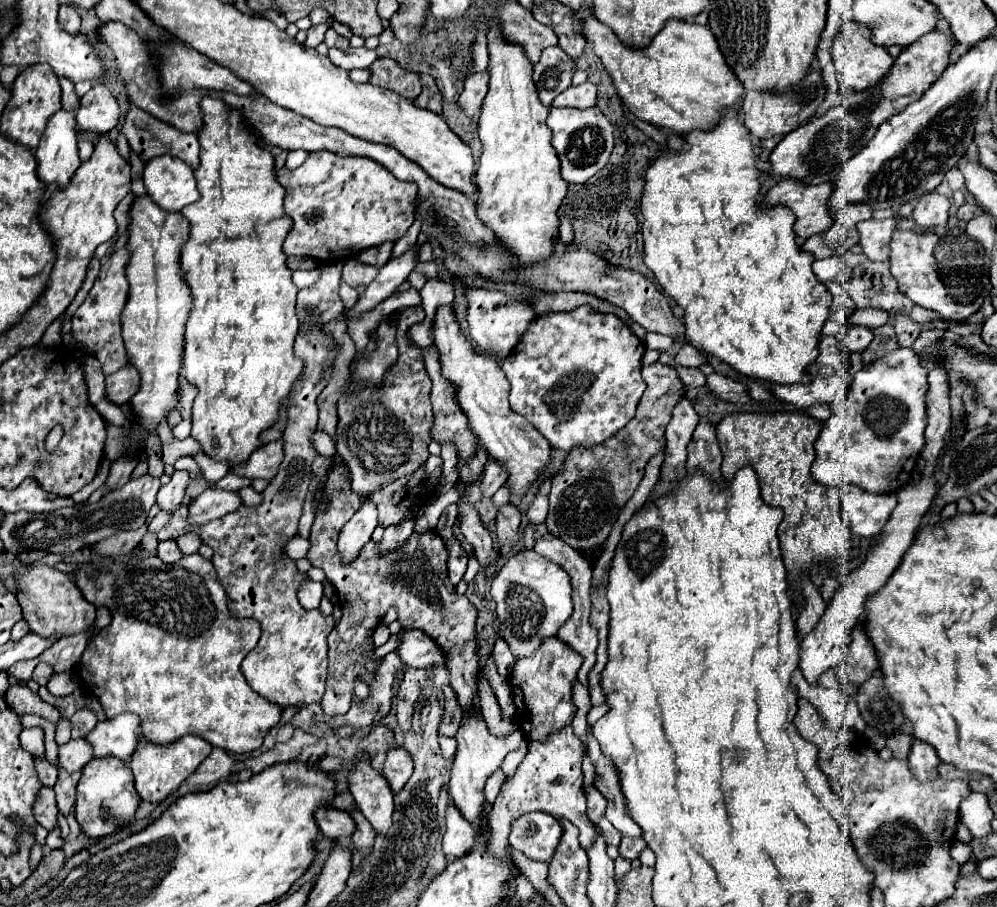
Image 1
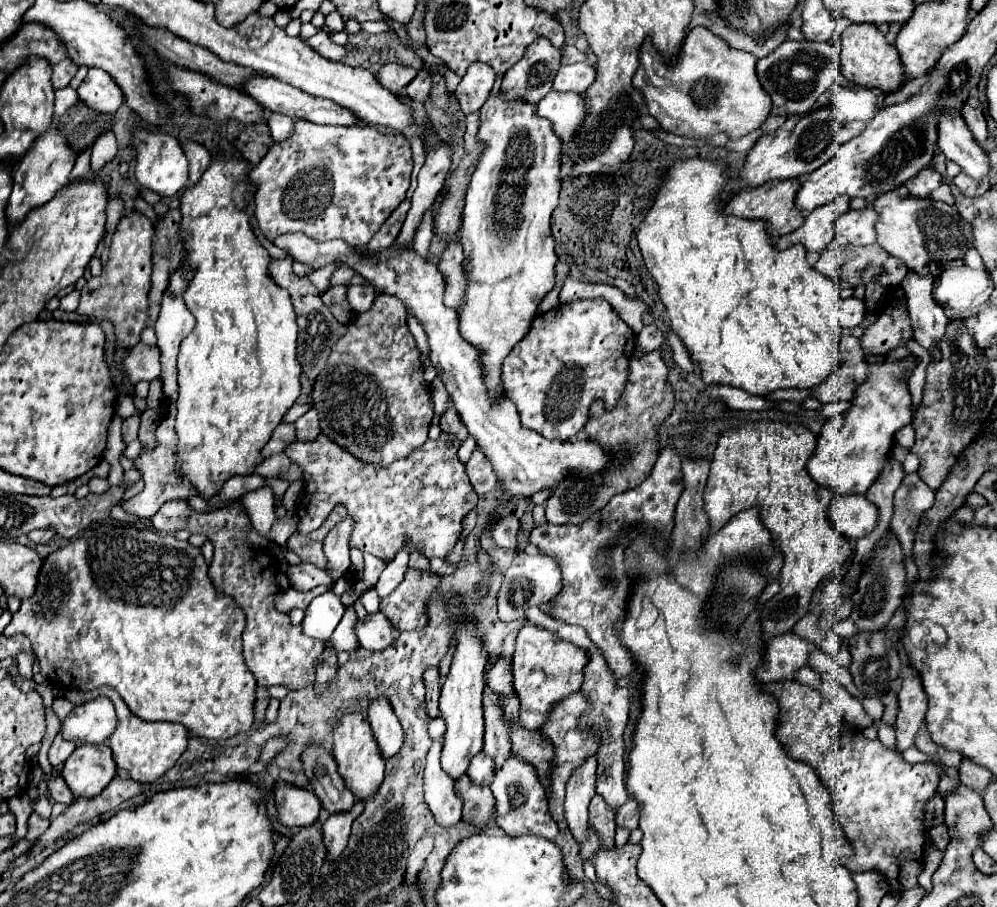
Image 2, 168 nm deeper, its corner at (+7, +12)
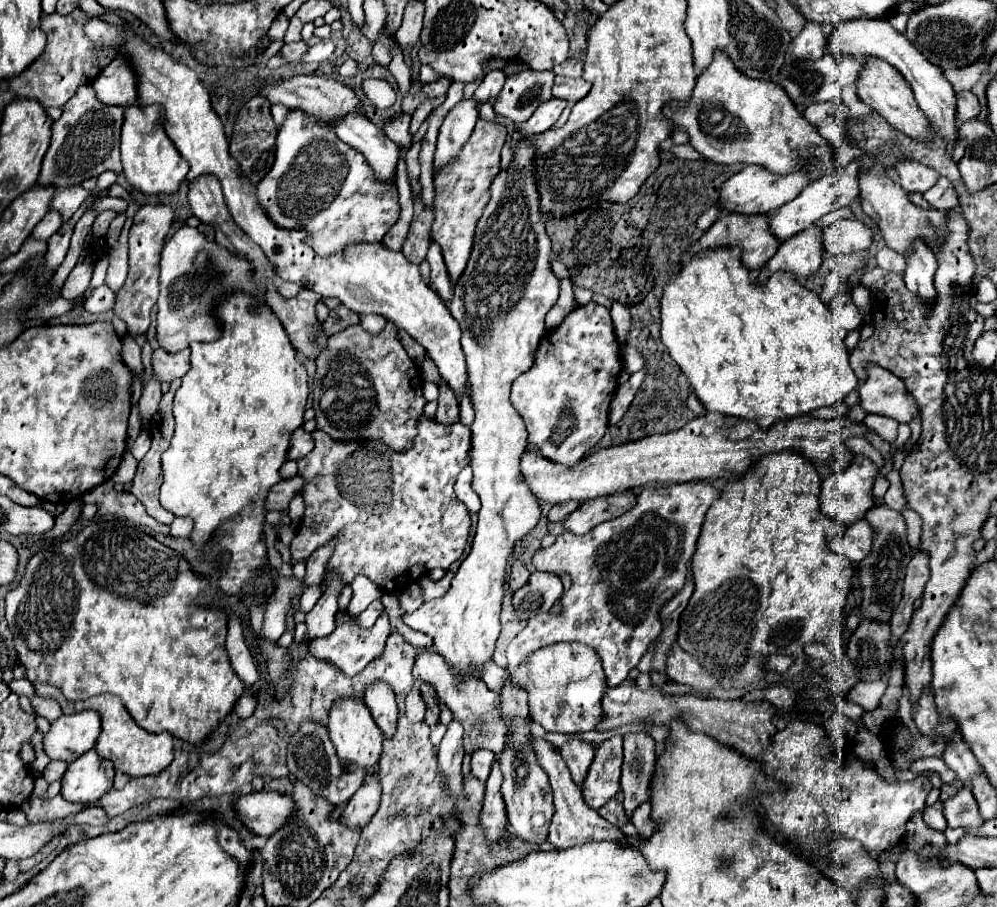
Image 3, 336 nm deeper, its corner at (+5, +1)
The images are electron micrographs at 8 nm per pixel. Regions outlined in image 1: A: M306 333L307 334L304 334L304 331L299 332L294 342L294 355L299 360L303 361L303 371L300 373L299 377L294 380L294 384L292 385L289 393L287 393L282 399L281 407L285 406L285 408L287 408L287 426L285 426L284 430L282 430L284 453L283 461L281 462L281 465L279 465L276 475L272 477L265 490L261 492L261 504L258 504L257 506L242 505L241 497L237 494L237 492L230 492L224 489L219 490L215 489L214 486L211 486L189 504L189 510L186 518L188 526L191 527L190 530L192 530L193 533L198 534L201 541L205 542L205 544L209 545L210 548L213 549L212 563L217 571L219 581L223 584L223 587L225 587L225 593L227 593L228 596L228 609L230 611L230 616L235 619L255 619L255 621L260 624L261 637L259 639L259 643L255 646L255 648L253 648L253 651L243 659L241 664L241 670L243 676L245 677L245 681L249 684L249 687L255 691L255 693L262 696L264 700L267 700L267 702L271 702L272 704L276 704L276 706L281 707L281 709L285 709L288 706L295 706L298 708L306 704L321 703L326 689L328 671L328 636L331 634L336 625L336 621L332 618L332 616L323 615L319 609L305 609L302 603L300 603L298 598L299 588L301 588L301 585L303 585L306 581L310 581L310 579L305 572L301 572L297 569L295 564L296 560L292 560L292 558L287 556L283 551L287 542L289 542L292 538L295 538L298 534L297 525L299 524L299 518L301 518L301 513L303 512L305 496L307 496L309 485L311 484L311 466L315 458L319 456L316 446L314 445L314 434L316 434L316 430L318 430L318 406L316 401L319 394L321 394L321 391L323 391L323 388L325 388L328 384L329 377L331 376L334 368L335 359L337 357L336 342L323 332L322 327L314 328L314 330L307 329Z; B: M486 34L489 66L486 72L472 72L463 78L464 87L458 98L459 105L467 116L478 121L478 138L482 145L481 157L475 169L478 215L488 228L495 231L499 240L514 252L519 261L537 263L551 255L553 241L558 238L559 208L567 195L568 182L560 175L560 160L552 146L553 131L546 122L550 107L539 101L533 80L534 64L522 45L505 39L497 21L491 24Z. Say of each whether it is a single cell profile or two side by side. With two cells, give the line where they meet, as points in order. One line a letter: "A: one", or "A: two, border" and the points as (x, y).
A: two, border (241, 504), (238, 508), (228, 511), (221, 517), (208, 521), (203, 525), (191, 527)
B: two, border (486, 72), (488, 73), (488, 87), (477, 118)

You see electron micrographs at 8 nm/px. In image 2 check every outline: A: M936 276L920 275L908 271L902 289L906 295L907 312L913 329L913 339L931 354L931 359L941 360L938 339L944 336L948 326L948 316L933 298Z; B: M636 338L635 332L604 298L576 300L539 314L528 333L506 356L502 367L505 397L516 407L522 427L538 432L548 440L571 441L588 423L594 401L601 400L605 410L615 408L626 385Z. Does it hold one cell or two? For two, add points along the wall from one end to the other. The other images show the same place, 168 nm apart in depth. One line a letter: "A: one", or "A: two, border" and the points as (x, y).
A: one
B: one

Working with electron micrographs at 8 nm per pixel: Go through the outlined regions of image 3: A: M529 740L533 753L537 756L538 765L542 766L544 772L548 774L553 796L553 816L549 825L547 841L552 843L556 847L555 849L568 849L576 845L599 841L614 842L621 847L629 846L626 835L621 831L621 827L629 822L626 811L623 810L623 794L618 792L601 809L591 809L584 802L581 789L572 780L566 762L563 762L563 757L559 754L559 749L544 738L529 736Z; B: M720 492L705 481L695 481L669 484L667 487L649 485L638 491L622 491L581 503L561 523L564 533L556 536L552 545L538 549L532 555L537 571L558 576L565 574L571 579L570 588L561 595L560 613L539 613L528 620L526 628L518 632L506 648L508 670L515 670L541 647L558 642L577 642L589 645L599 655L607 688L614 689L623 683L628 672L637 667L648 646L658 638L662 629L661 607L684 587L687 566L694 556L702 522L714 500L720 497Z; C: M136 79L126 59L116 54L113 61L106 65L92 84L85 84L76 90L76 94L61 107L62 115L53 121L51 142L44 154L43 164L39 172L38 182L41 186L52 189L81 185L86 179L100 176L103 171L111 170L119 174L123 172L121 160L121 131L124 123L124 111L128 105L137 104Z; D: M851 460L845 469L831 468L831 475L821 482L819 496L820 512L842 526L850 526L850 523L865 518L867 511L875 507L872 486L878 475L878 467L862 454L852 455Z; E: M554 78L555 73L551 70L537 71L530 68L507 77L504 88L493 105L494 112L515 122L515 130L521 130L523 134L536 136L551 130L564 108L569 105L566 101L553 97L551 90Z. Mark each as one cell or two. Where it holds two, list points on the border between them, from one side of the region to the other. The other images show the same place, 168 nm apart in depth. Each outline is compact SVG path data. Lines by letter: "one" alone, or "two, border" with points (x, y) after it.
A: two, border (597, 810), (607, 821), (620, 828)
B: two, border (637, 491), (634, 505), (622, 514), (600, 522), (584, 533), (564, 532)
C: two, border (91, 84), (90, 86), (96, 97), (102, 103), (118, 105), (124, 108)
D: one
E: two, border (552, 95), (549, 99), (542, 102), (526, 120), (515, 124)

